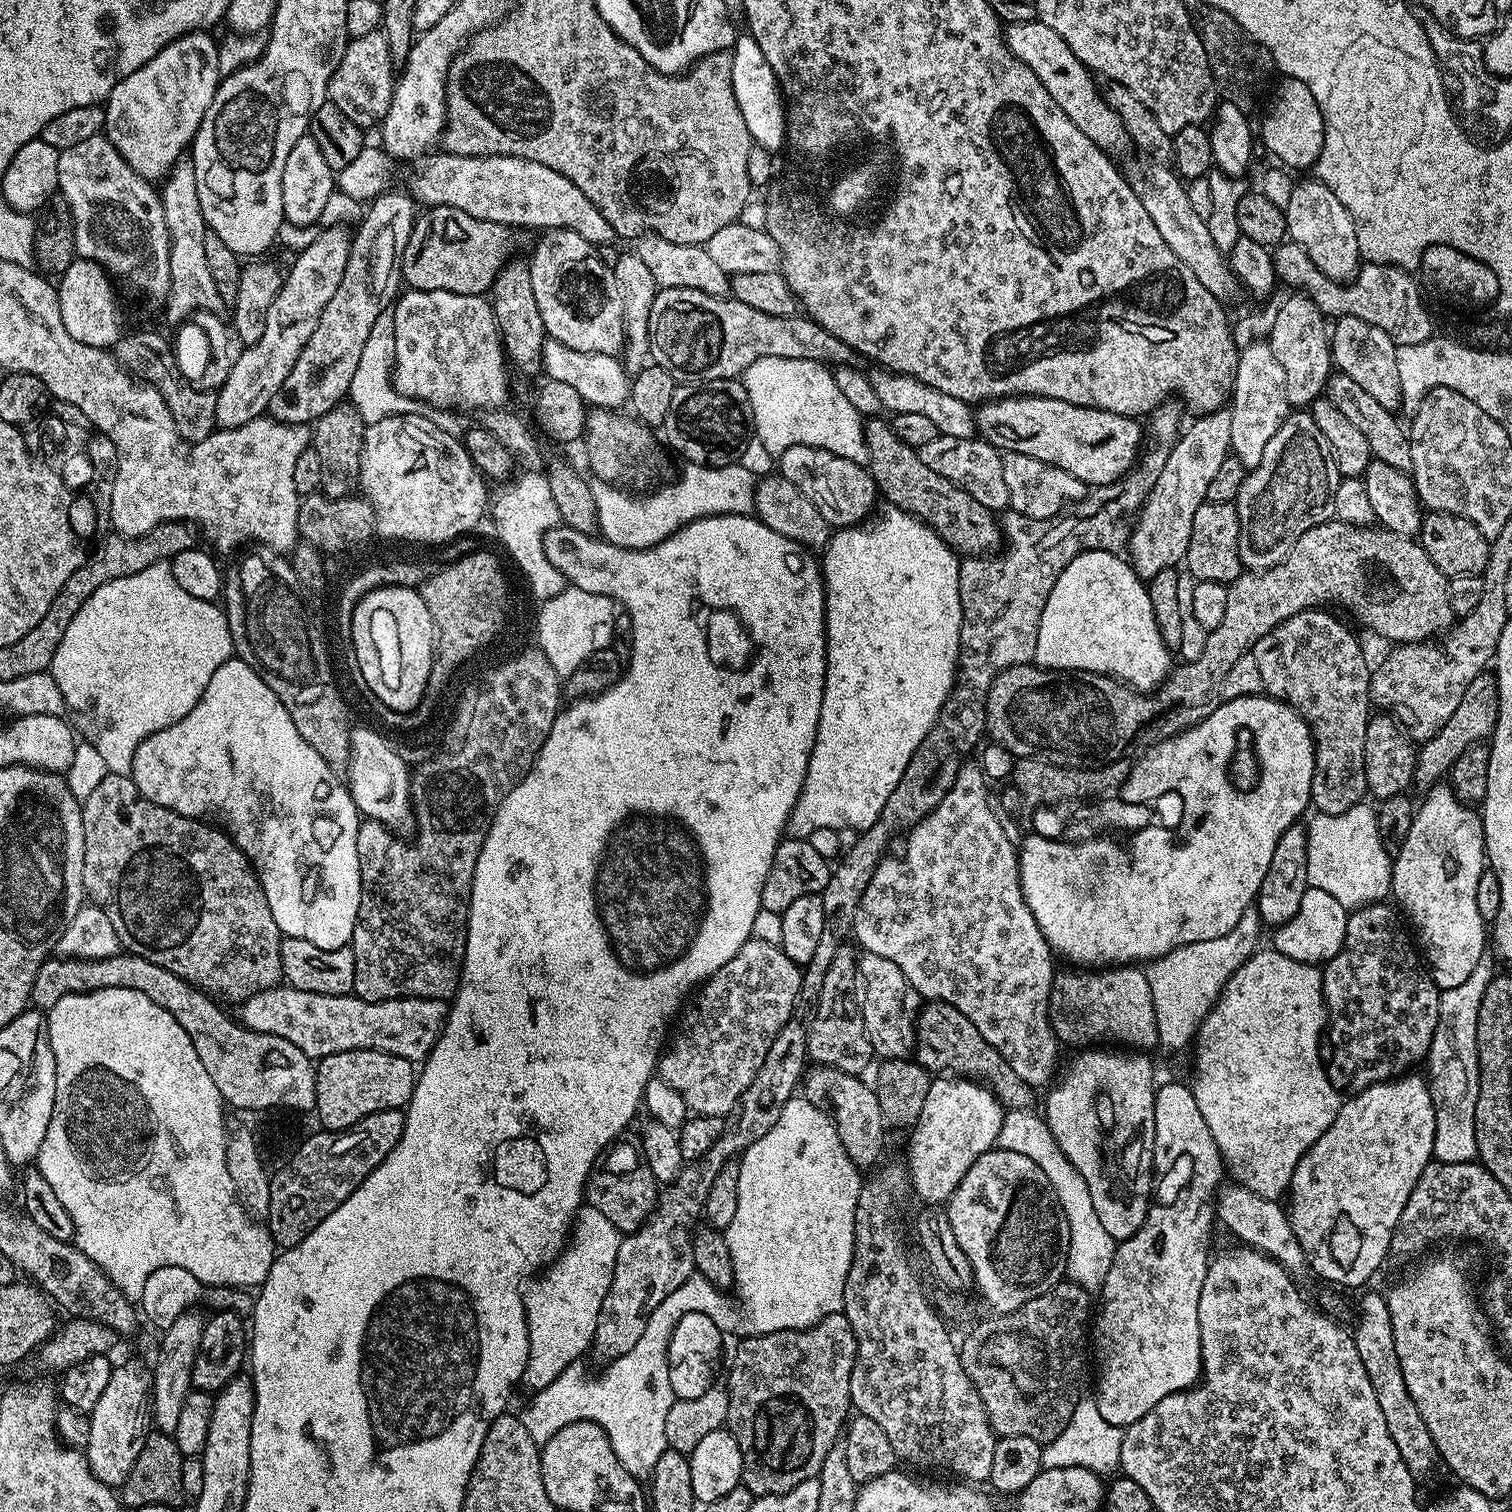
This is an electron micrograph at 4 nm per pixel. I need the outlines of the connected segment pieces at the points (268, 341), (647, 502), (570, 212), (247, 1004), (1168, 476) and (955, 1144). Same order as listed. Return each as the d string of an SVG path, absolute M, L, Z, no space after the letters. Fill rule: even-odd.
M336 224L333 228L324 228L300 253L292 264L292 269L283 277L278 294L274 302L270 302L270 310L266 310L266 330L258 342L247 345L244 353L231 361L229 376L216 392L216 428L237 428L244 426L254 418L265 415L270 398L286 382L290 370L294 370L294 362L298 362L298 354L302 354L302 346L310 342L310 334L318 326L318 318L322 318L322 310L326 310L326 302L334 298L334 290L338 290L342 283L342 274L346 274L346 262L350 258L353 233L348 232L342 225Z
M737 462L707 468L701 464L685 463L680 477L673 484L664 484L657 492L649 491L647 494L633 494L615 484L593 483L599 535L614 546L653 548L658 542L676 535L680 529L695 520L707 516L747 516L756 507L754 494L758 476L744 466ZM648 494L649 496L644 496Z
M449 152L436 155L429 155L412 176L410 192L421 205L450 206L479 220L507 224L513 230L564 228L586 238L593 246L617 239L610 222L602 218L602 210L570 178L550 170L550 166L542 166L542 162L517 156L459 156Z
M291 986L267 988L247 997L241 1004L244 1005L240 1008L239 1019L243 1027L292 1044L316 1062L330 1054L350 1050L374 1050L423 1062L438 1042L449 1009L443 999L402 996L395 1000L368 1002L355 994L310 994Z
M1230 411L1209 412L1195 417L1192 425L1181 431L1177 442L1166 458L1166 466L1154 482L1148 501L1140 509L1136 523L1132 525L1132 537L1126 549L1130 563L1141 578L1151 578L1159 571L1176 568L1183 561L1190 546L1190 526L1194 526L1194 510L1209 499L1208 491L1216 475L1224 468L1224 459L1229 459Z
M936 1078L933 1079L930 1091L926 1094L926 1103L918 1122L910 1129L912 1137L908 1140L908 1178L911 1191L921 1200L924 1206L944 1206L958 1188L958 1182L966 1178L966 1170L982 1158L991 1148L997 1147L996 1139L1002 1130L1002 1118L1005 1107L993 1094L987 1083L977 1082L972 1078Z

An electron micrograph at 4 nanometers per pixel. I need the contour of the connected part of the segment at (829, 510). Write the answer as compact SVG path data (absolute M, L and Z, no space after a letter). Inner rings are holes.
M801 444L790 446L790 450L783 452L778 464L779 475L784 476L786 482L794 482L794 486L798 486L798 490L802 490L802 494L806 494L814 506L818 506L818 514L822 514L830 526L837 529L856 526L873 515L872 507L878 501L878 493L876 483L865 465L838 458L830 454L830 450Z

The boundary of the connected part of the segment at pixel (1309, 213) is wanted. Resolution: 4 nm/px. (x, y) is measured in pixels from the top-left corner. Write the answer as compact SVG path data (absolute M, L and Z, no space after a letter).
M1315 178L1296 182L1290 202L1284 208L1284 217L1288 227L1287 239L1302 246L1310 262L1314 262L1314 266L1318 266L1322 274L1341 282L1356 277L1362 267L1362 257L1358 250L1354 218L1350 218L1350 210L1346 210L1342 202L1338 202L1338 197L1335 196L1334 190L1330 190L1330 186Z

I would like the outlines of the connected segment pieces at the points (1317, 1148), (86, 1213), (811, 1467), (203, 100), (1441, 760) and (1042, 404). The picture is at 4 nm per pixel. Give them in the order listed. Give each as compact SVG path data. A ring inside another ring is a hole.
M1405 1074L1394 1080L1384 1080L1380 1084L1370 1086L1366 1090L1355 1093L1351 1098L1345 1099L1338 1110L1338 1118L1334 1118L1334 1122L1330 1122L1330 1130L1326 1130L1326 1134L1322 1134L1322 1138L1318 1138L1318 1142L1314 1142L1314 1146L1310 1146L1310 1150L1306 1150L1306 1154L1302 1154L1302 1158L1292 1175L1292 1181L1286 1193L1287 1199L1292 1199L1292 1205L1287 1205L1286 1208L1288 1218L1292 1221L1292 1229L1298 1242L1304 1247L1304 1255L1310 1261L1311 1271L1313 1268L1322 1279L1329 1280L1332 1283L1329 1285L1340 1286L1336 1284L1345 1284L1348 1288L1356 1288L1359 1284L1366 1283L1379 1270L1380 1263L1384 1259L1389 1259L1392 1235L1398 1226L1398 1218L1402 1218L1402 1210L1406 1206L1422 1170L1427 1164L1433 1163L1434 1104L1431 1102L1427 1079L1423 1075L1412 1075L1416 1074Z
M104 988L92 991L71 993L60 998L52 1009L46 1012L50 1046L54 1050L56 1063L56 1101L50 1114L50 1126L46 1126L46 1138L42 1138L40 1152L34 1161L43 1178L50 1182L51 1189L58 1194L58 1199L66 1208L66 1213L73 1219L75 1228L74 1243L77 1248L95 1262L104 1273L122 1290L128 1300L139 1301L146 1278L164 1266L180 1266L194 1274L204 1286L220 1285L245 1290L259 1289L266 1274L270 1274L270 1266L278 1249L272 1242L263 1223L249 1216L247 1210L240 1205L234 1190L234 1182L230 1182L230 1170L226 1170L226 1142L228 1128L224 1124L226 1103L213 1079L206 1074L194 1045L186 1031L178 1024L178 1019L157 1002L152 1002L138 989Z
M843 1311L830 1314L826 1318L819 1320L814 1326L809 1328L791 1328L781 1332L761 1332L759 1334L748 1334L743 1337L744 1340L736 1348L736 1353L732 1356L732 1365L728 1368L728 1384L726 1391L728 1393L728 1419L726 1427L728 1431L738 1438L738 1446L742 1450L742 1470L744 1475L742 1482L752 1491L753 1497L773 1496L794 1490L798 1482L819 1477L820 1467L830 1454L830 1450L841 1439L842 1429L850 1416L852 1408L852 1395L850 1394L850 1374L856 1365L856 1335L850 1326L850 1322L845 1318Z
M207 31L188 32L170 42L146 66L124 76L109 94L104 110L104 132L143 180L160 182L189 151L198 126L220 84L220 49Z
M1485 674L1474 678L1474 682L1470 682L1470 690L1462 694L1462 702L1458 702L1458 710L1450 714L1448 721L1429 740L1419 745L1415 783L1421 784L1424 790L1441 783L1451 773L1454 762L1458 762L1458 758L1468 746L1481 743L1485 738L1491 737L1496 727L1496 715L1499 709L1500 699L1495 675Z
M1005 396L1003 400L989 400L975 409L976 431L979 439L987 440L997 450L1017 452L1040 459L1052 467L1060 467L1067 474L1080 479L1087 486L1112 484L1136 466L1142 452L1142 424L1139 419L1114 414L1097 408L1078 406L1045 396Z

